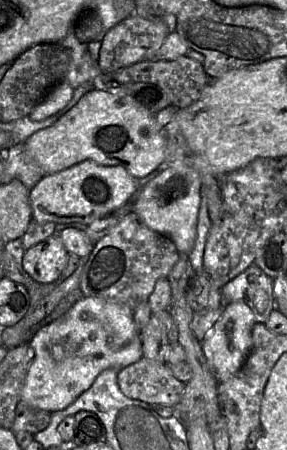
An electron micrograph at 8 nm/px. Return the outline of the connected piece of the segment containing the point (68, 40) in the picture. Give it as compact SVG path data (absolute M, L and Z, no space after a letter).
M75 24L67 35L58 42L70 53L70 61L65 74L65 80L74 88L74 94L66 111L72 108L89 91L95 89L94 82L97 77L101 77L102 72L88 50L88 43L79 41L75 35Z

